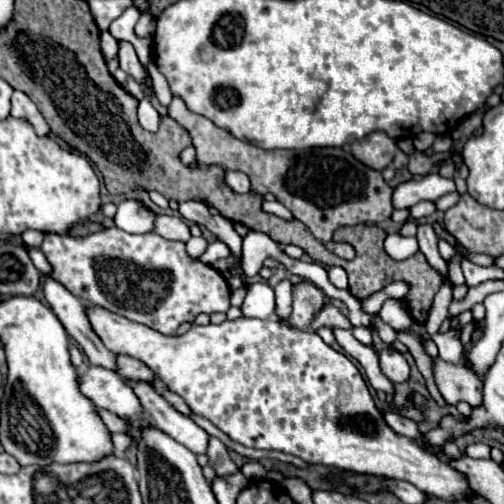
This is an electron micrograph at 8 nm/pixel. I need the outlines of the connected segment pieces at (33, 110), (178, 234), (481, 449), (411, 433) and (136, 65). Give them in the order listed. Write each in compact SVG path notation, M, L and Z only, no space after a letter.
M14 91L10 115L12 115L14 119L24 119L24 121L28 121L28 123L32 125L32 129L36 131L38 137L44 137L44 135L50 133L44 117L38 113L38 107L36 107L36 105L30 101L30 97L26 97L26 93L22 93L22 91Z
M156 213L154 221L154 231L170 241L188 241L190 239L190 229L182 217L172 217L172 215L162 215Z
M470 443L466 447L466 453L474 459L490 459L490 447L484 443Z
M388 411L384 417L386 417L386 423L390 425L390 429L394 429L396 433L414 439L416 443L418 443L418 437L422 437L422 433L418 431L416 423L410 421L410 419L406 419L406 417L402 417L402 415L398 415L396 411Z
M120 41L120 51L118 51L118 57L120 57L120 67L136 79L136 83L140 83L142 87L146 85L146 69L142 67L142 63L138 61L138 55L134 51L134 47L128 43L128 41Z

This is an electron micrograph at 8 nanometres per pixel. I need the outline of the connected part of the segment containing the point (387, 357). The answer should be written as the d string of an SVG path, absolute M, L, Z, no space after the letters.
M384 349L384 351L380 351L378 357L380 357L380 371L392 383L402 383L408 379L410 367L408 367L406 359L402 357L402 353L398 353L396 349Z

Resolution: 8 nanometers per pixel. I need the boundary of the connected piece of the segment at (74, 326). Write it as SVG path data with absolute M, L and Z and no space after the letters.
M46 275L44 279L44 297L64 329L70 333L70 337L82 347L86 357L90 359L92 365L100 365L104 369L114 369L114 353L110 353L100 337L94 333L88 315L86 315L86 305L72 295L62 283Z

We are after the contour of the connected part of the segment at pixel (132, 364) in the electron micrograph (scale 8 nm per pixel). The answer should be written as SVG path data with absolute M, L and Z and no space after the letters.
M126 355L116 357L116 375L128 381L144 381L144 383L154 381L154 373L146 365L142 365L142 361L134 361L132 357Z

